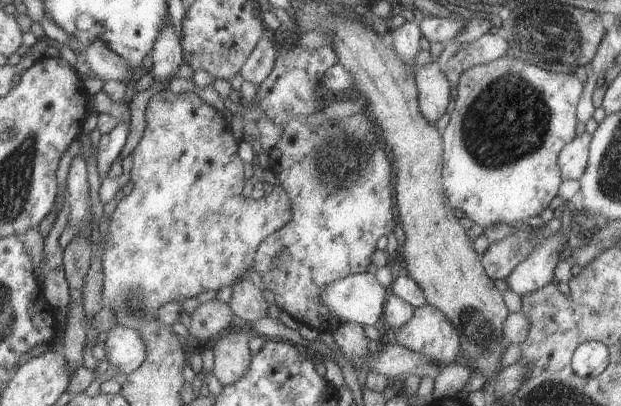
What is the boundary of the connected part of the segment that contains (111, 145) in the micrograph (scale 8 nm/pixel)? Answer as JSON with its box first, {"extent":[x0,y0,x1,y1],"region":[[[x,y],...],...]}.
{"extent":[96,120,130,178],"region":[[[118,120],[118,125],[110,133],[102,134],[99,140],[96,153],[96,164],[101,178],[106,177],[114,159],[116,159],[128,139],[130,123]]]}

